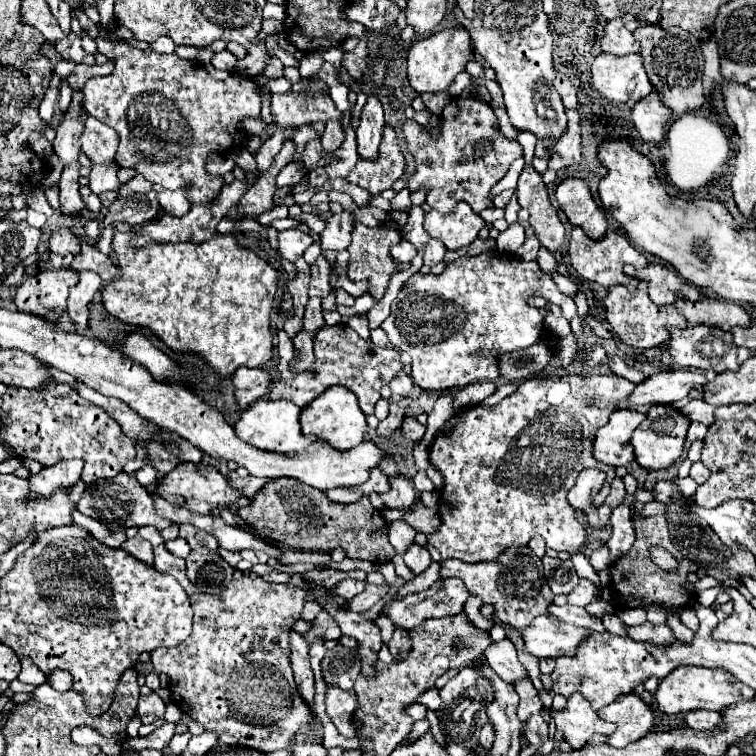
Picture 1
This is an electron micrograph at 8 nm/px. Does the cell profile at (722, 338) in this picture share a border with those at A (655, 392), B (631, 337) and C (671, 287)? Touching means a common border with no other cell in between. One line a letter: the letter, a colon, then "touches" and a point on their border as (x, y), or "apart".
A: touches (693, 368)
B: touches (669, 331)
C: apart

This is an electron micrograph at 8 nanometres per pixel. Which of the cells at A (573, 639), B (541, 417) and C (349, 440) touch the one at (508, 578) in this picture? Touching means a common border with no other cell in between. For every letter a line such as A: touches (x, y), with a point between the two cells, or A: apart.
A: touches (534, 618)
B: touches (485, 560)
C: apart

